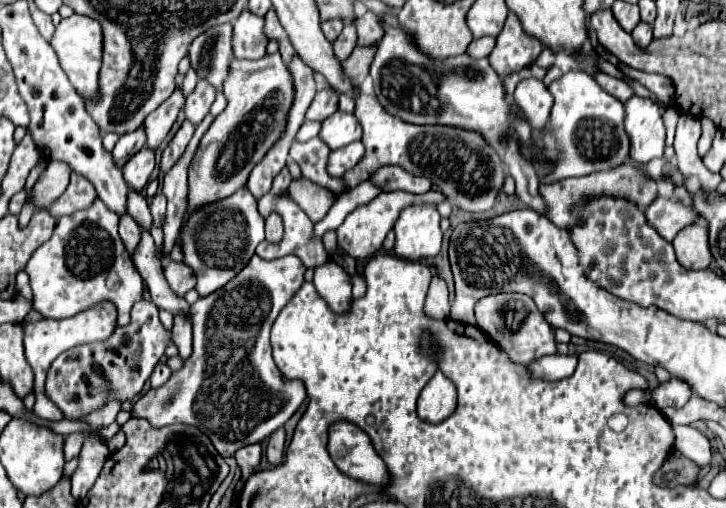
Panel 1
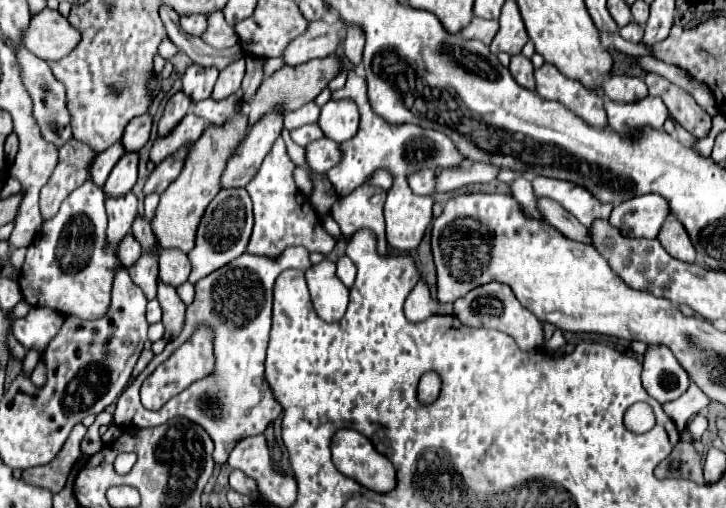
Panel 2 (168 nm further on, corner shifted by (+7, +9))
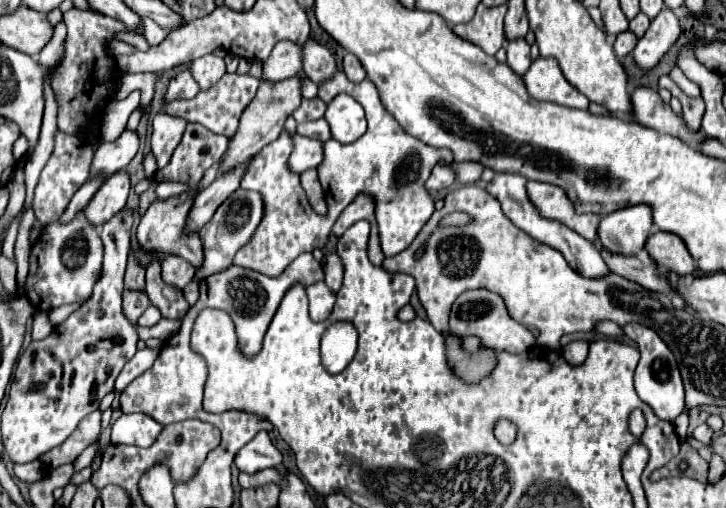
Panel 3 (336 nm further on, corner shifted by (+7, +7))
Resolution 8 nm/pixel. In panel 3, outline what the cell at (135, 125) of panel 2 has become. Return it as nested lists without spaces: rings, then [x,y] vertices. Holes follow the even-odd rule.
[[[125,130],[117,140],[113,142],[103,142],[95,150],[91,174],[103,172],[105,176],[111,176],[119,170],[123,170],[133,156],[139,150],[139,136],[133,130]]]

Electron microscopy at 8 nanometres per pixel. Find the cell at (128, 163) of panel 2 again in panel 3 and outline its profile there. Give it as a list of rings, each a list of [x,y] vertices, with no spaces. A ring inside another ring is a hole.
[[[125,170],[115,172],[115,176],[109,176],[103,182],[103,186],[97,190],[97,194],[91,198],[91,204],[85,206],[87,220],[95,226],[101,226],[103,222],[107,222],[113,214],[125,208],[129,190],[131,190],[131,182]]]

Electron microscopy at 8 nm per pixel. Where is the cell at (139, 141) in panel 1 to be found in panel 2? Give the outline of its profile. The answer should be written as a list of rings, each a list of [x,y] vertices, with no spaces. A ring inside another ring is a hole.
[[[115,144],[115,146],[107,148],[105,152],[101,152],[101,154],[95,158],[93,166],[91,166],[91,182],[101,188],[101,186],[105,184],[109,172],[113,170],[113,166],[117,164],[117,160],[119,160],[121,156],[123,156],[123,146],[119,146],[119,144]]]

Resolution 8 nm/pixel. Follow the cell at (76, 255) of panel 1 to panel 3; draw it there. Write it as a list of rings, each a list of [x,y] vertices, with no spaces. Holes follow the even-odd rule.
[[[77,212],[71,222],[51,222],[43,228],[39,240],[31,248],[29,274],[25,280],[25,296],[35,310],[49,312],[63,304],[83,304],[91,298],[93,286],[101,276],[103,244],[99,232],[85,220],[85,212]]]

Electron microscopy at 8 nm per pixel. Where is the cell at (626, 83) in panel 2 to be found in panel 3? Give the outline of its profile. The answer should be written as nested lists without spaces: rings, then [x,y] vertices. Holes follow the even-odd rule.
[[[639,86],[631,92],[631,118],[647,128],[677,136],[683,142],[689,142],[695,146],[705,138],[703,132],[697,132],[697,134],[689,132],[683,120],[671,112],[669,104],[661,102],[659,94],[653,88]]]

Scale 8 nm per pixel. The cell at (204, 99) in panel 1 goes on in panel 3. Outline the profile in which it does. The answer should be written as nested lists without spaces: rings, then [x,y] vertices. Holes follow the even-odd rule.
[[[207,54],[207,56],[201,56],[199,60],[193,60],[189,70],[191,70],[195,82],[199,84],[199,88],[207,90],[207,88],[213,88],[225,74],[225,62],[223,62],[223,58]]]

